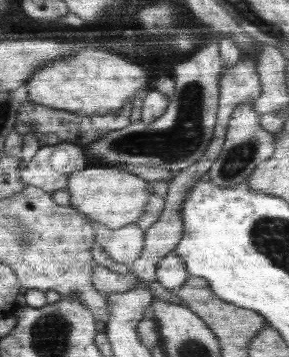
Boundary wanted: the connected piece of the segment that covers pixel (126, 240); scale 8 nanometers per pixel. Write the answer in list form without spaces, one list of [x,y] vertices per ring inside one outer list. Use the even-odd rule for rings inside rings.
[[[137,222],[117,229],[98,223],[94,229],[95,242],[101,244],[112,260],[133,265],[142,258],[142,252],[146,250],[146,230]]]

